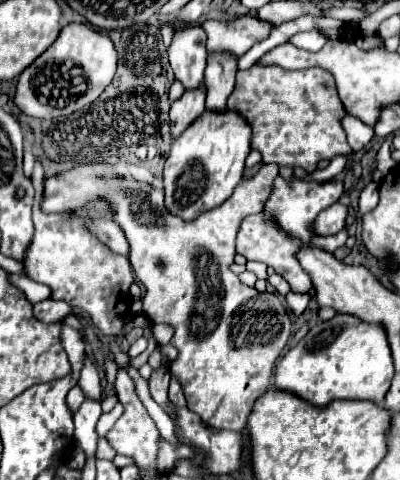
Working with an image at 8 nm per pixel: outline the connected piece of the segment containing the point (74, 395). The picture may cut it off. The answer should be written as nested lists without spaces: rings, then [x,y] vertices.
[[[75,386],[69,394],[67,394],[67,406],[69,406],[69,410],[71,410],[71,414],[75,414],[77,410],[79,410],[79,406],[83,404],[83,392],[81,392],[81,388],[79,386]]]

